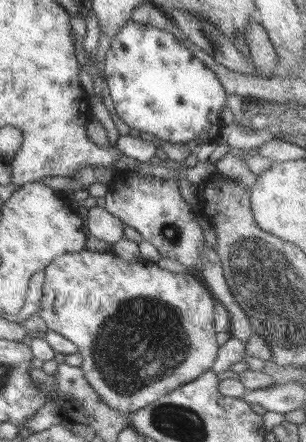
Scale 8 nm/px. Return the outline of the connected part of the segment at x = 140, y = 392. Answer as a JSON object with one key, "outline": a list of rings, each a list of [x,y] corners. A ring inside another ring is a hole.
{"outline":[[[86,248],[80,252],[56,256],[52,263],[49,263],[43,270],[45,282],[42,287],[43,297],[40,301],[38,315],[44,319],[50,331],[59,333],[62,337],[69,339],[78,346],[78,352],[83,357],[83,363],[80,368],[84,372],[84,376],[86,376],[86,381],[110,408],[114,408],[114,410],[118,410],[118,412],[130,417],[130,413],[134,412],[134,410],[142,409],[179,386],[194,381],[214,365],[219,350],[219,345],[216,341],[218,331],[216,331],[214,321],[215,300],[211,297],[207,287],[203,287],[200,284],[201,281],[195,279],[191,272],[187,274],[172,273],[160,268],[157,262],[142,258],[134,262],[128,262],[113,254],[112,251],[94,252],[86,250]]]}

